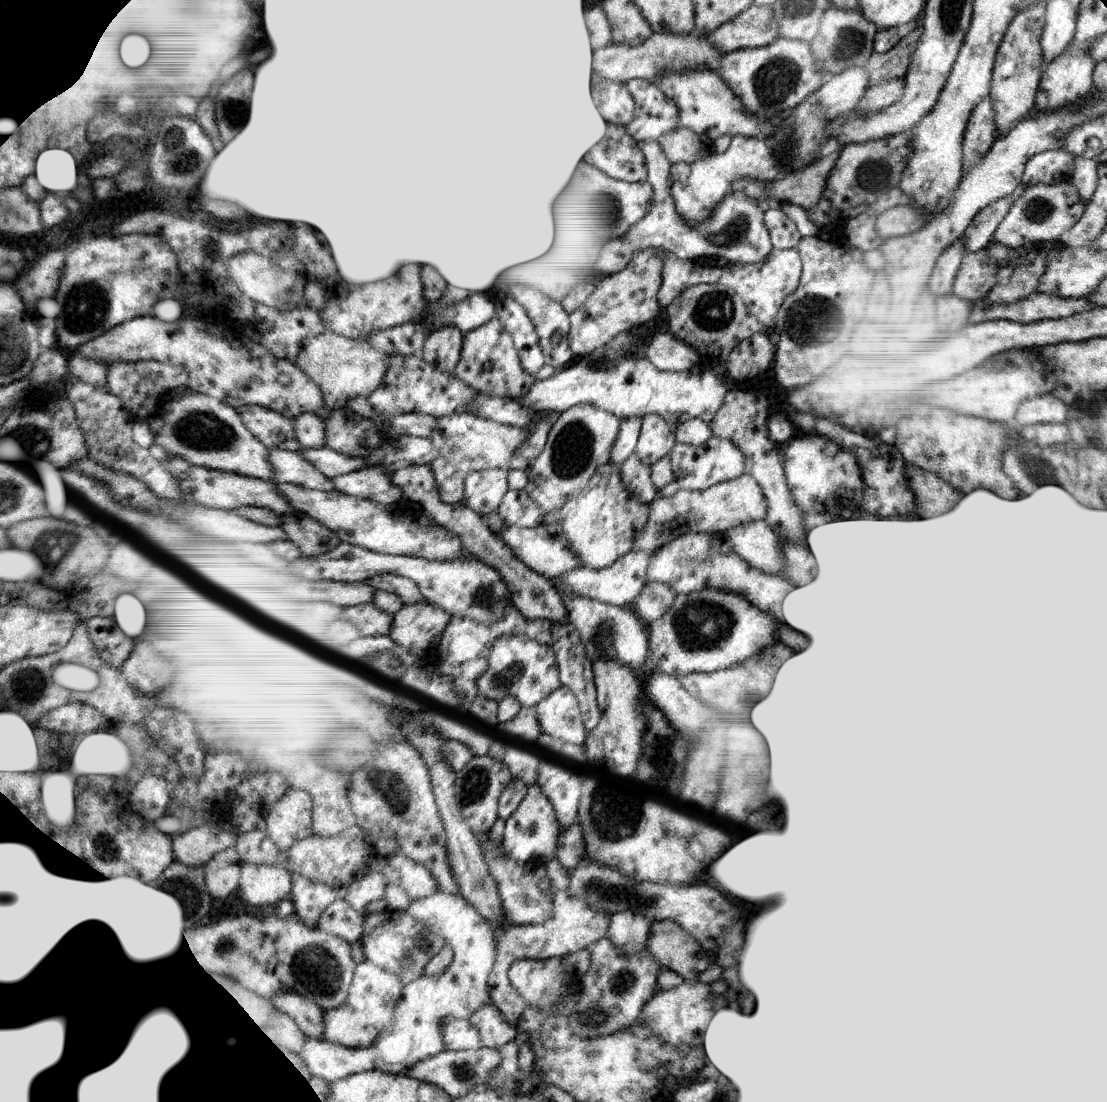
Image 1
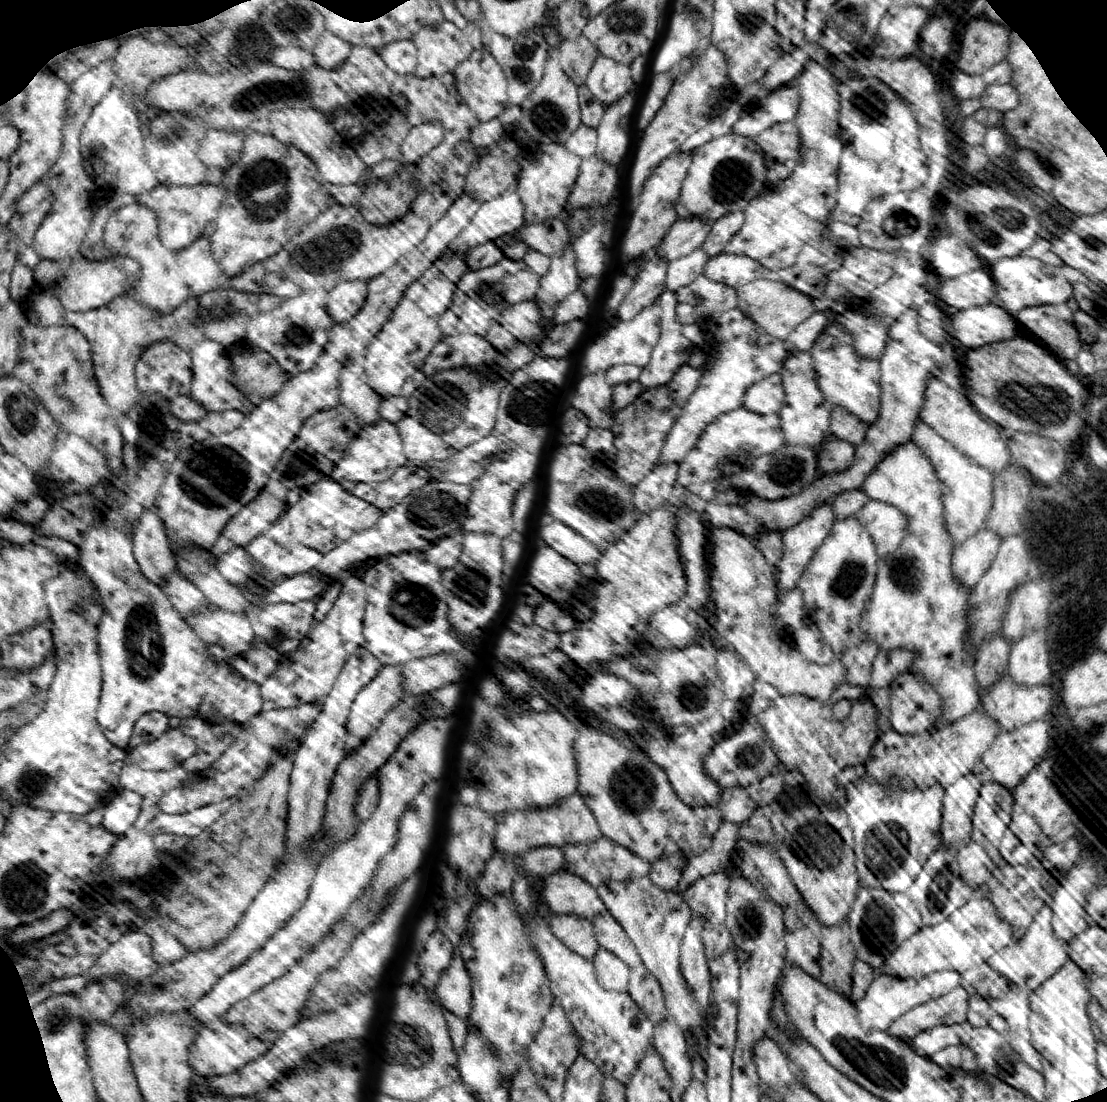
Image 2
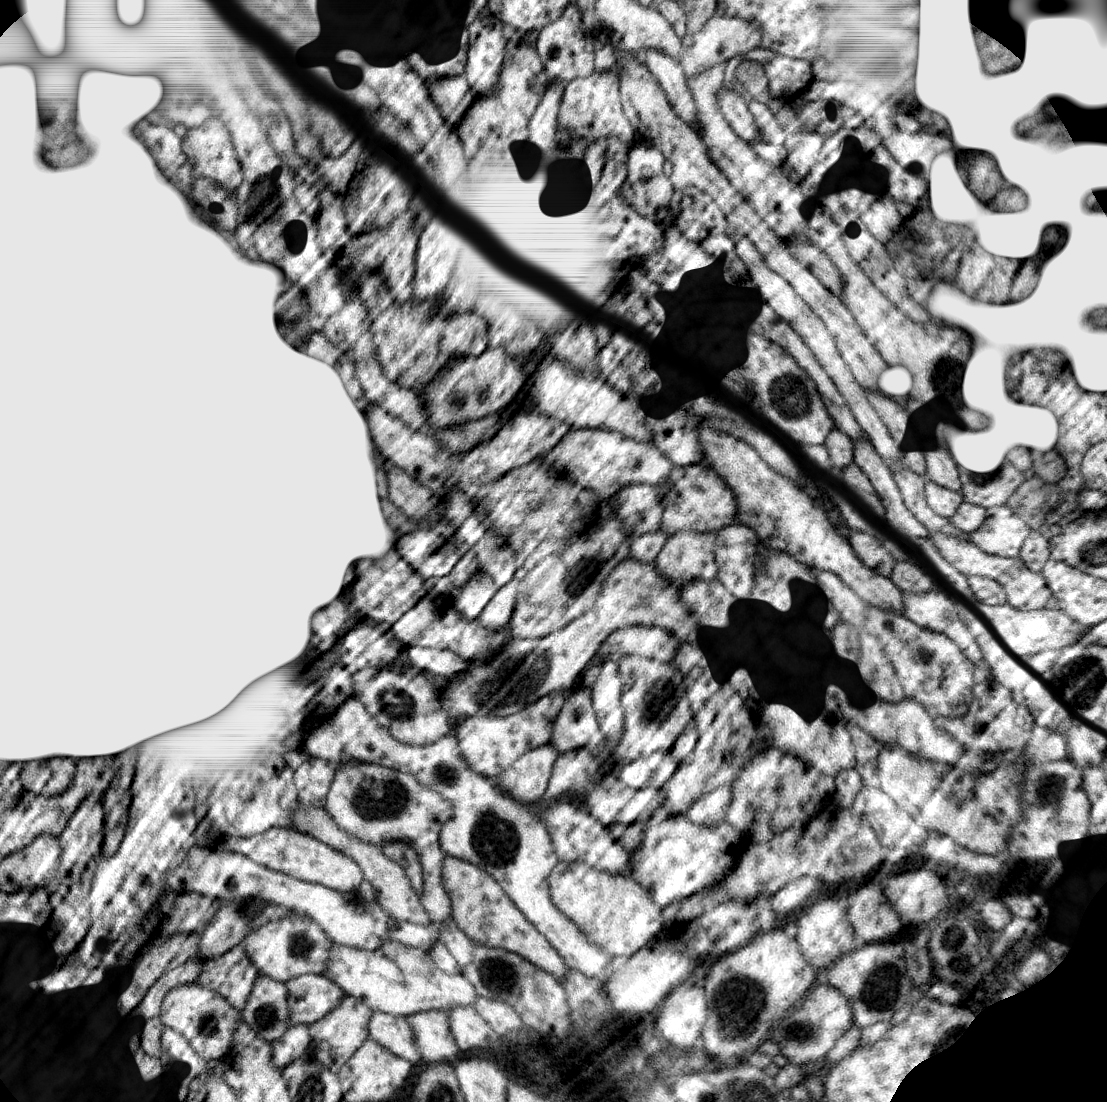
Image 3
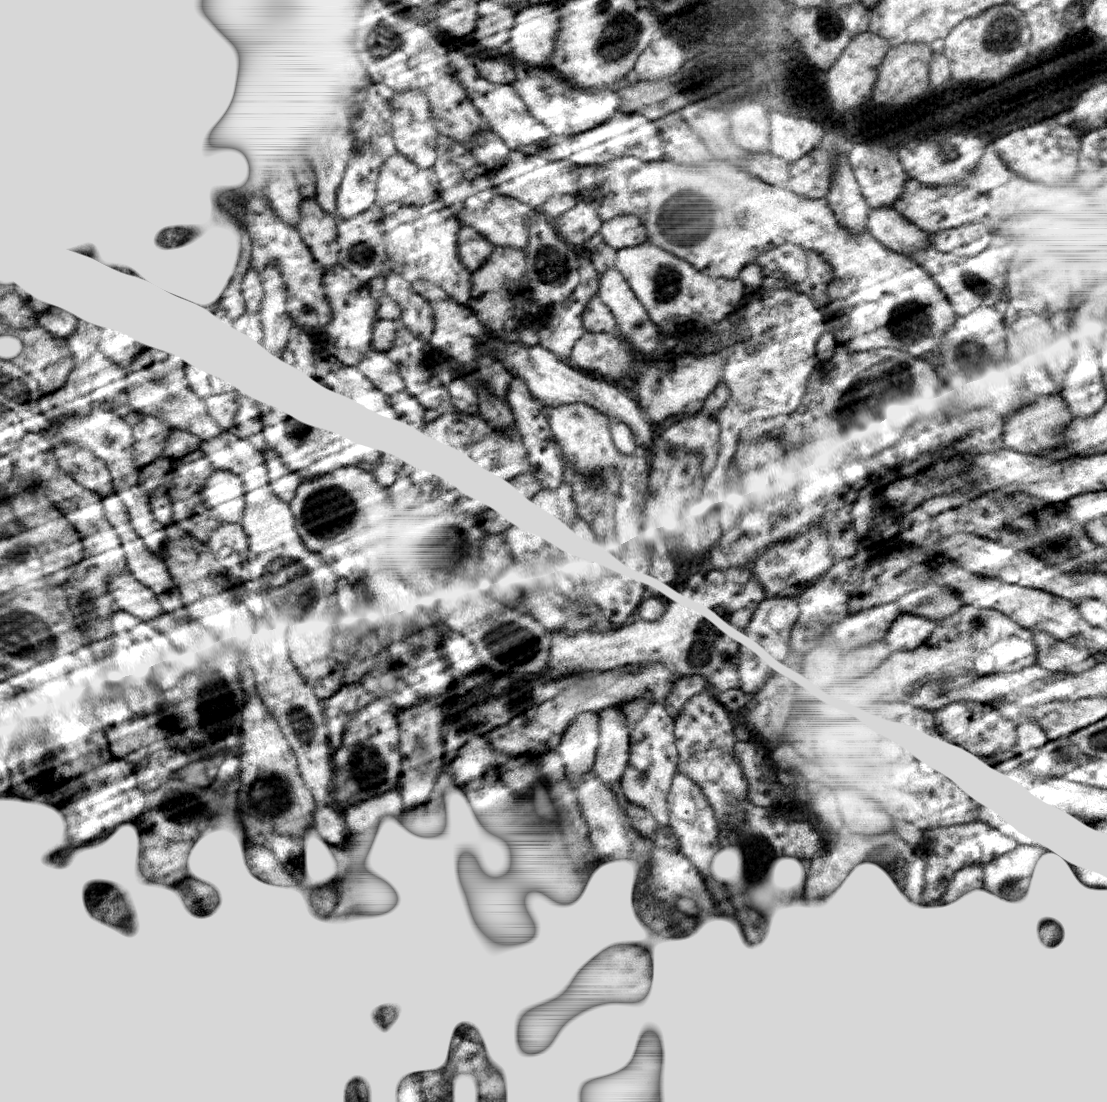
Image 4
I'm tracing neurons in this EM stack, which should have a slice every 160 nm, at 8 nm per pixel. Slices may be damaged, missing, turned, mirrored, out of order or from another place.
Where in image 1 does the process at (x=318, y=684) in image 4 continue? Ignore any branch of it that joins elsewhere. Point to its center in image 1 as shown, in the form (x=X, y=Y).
(x=560, y=712)

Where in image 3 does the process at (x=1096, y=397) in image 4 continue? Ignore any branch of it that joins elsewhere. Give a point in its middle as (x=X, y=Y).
(x=207, y=1022)

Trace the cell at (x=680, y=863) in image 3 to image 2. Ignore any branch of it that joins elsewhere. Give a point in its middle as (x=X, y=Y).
(x=914, y=603)

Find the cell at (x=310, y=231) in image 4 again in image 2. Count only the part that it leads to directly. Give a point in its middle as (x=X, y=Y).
(x=682, y=273)

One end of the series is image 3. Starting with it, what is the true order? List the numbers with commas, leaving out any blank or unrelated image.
3, 1, 2, 4

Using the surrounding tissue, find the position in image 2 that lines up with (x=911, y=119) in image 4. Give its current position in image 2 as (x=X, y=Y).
(x=1081, y=746)

